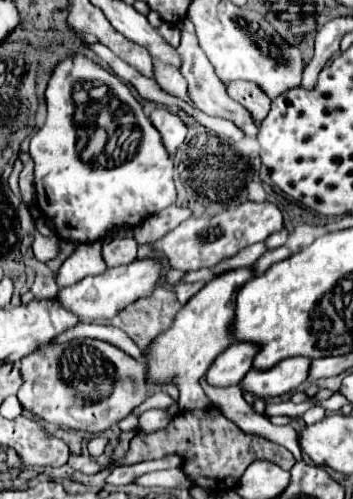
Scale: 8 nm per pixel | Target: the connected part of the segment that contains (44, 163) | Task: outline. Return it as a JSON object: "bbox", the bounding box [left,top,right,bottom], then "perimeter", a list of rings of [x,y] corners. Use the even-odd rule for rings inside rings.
{"bbox":[29,54,175,242],"perimeter":[[[71,54],[65,56],[53,70],[47,92],[47,118],[39,132],[31,138],[29,156],[35,162],[35,188],[37,188],[37,206],[39,210],[53,220],[59,238],[71,242],[95,242],[101,240],[109,230],[117,226],[135,228],[145,218],[161,212],[163,208],[175,202],[175,166],[169,158],[169,152],[161,140],[161,134],[143,114],[141,104],[129,94],[127,86],[119,82],[117,76],[107,72],[99,62],[83,56]],[[77,80],[101,80],[105,82],[119,100],[131,106],[135,122],[139,124],[143,138],[135,156],[119,166],[111,168],[93,168],[81,160],[77,154],[77,126],[75,126],[75,102],[71,98],[73,84]]]}

